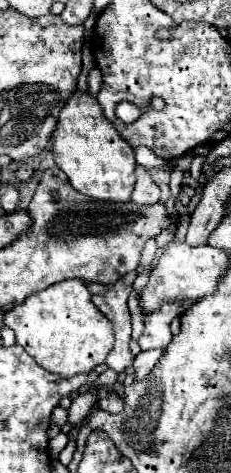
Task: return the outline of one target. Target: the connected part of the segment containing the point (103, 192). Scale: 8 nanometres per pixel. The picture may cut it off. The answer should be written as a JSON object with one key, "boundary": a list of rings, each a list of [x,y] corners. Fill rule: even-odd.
{"boundary":[[[76,90],[62,108],[58,120],[58,130],[52,134],[52,154],[56,166],[66,172],[70,184],[94,200],[128,202],[136,182],[134,150],[118,130],[114,130],[114,124],[106,122],[96,96]]]}

